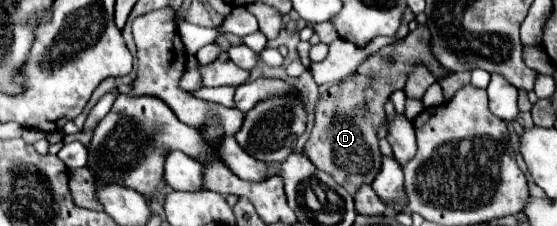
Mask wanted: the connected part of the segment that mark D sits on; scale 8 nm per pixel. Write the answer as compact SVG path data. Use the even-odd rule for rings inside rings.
M418 26L404 40L384 46L378 54L368 56L358 68L354 78L346 78L334 86L330 86L316 104L316 120L306 142L304 152L316 164L316 168L328 172L340 186L348 190L350 196L364 184L372 184L376 174L382 168L382 154L378 146L378 128L386 124L384 102L394 90L404 88L410 70L418 64L424 64L438 80L446 78L450 72L440 68L440 62L432 56L430 48L430 32L426 34L426 26ZM428 38L428 44L426 44ZM360 104L368 104L366 114L356 114L354 108Z

